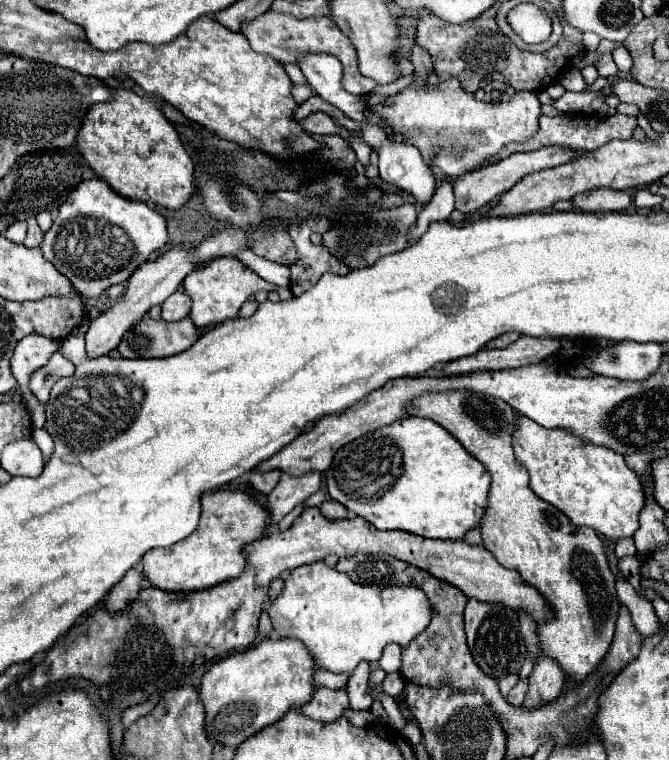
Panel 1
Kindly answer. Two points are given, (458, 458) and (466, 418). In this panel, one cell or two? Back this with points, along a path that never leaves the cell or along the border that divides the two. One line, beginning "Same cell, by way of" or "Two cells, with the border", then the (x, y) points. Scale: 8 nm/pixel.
Two cells, with the border (410, 415), (433, 420), (433, 422), (445, 428), (474, 459), (479, 460), (483, 464), (485, 470), (490, 474), (490, 490), (480, 526)

